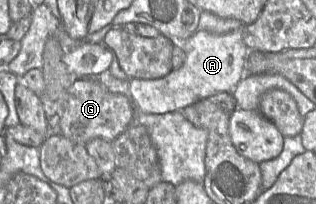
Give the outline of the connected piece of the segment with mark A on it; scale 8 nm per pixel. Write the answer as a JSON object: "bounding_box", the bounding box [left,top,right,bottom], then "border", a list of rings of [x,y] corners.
{"bounding_box":[129,28,250,114],"border":[[[242,28],[226,34],[196,31],[182,43],[186,53],[183,66],[160,79],[130,79],[129,89],[135,106],[143,113],[164,114],[185,107],[217,93],[233,92],[245,76],[245,62],[250,49],[243,40]]]}

